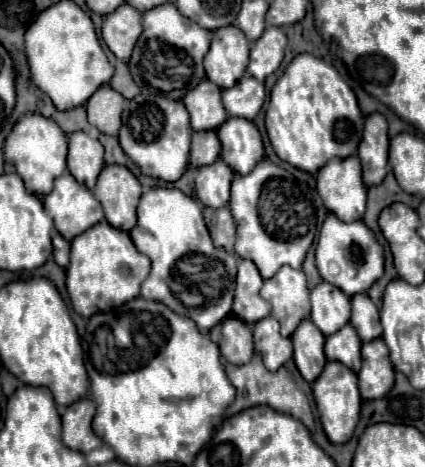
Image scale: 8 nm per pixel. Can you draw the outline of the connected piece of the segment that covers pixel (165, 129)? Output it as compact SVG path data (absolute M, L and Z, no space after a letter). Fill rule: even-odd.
M138 94L136 98L126 100L122 112L120 146L146 176L166 182L180 180L188 168L192 132L194 130L190 126L190 118L182 102L162 98L162 94Z

